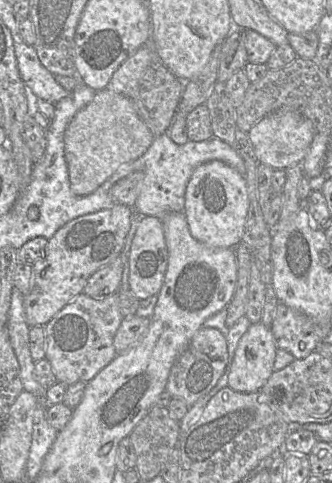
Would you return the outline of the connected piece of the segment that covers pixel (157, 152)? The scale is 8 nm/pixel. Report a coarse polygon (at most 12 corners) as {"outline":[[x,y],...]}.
{"outline":[[154,137],[142,155],[134,209],[161,220],[184,212],[193,171],[213,160],[246,180],[242,158],[216,137]]}

